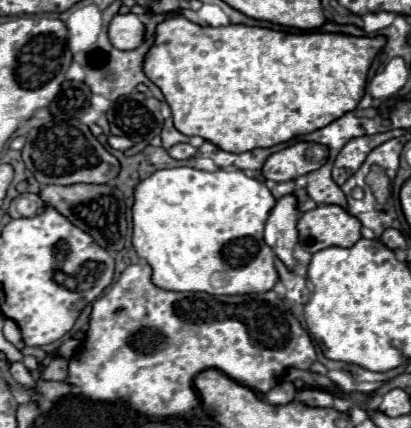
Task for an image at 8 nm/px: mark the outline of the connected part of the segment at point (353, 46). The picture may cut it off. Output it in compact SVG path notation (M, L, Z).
M173 17L173 19L167 19L157 25L157 39L145 57L143 69L145 69L145 75L163 91L163 95L173 111L173 123L181 133L185 133L189 137L199 135L223 151L245 153L245 151L251 151L257 147L273 147L279 143L287 143L299 135L317 131L317 129L329 125L331 121L339 119L341 115L353 111L365 93L367 71L369 71L373 59L377 57L377 53L385 47L385 43L387 43L387 39L383 35L353 37L353 35L345 35L345 33L319 33L319 31L289 33L289 31L279 31L279 29L269 29L269 27L249 27L249 25L233 25L233 23L225 25L225 27L201 27L183 17Z

